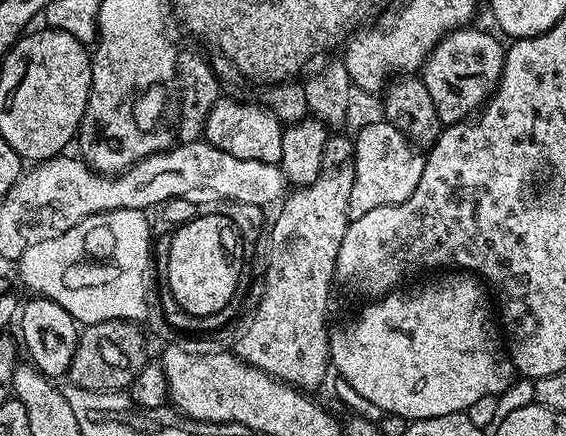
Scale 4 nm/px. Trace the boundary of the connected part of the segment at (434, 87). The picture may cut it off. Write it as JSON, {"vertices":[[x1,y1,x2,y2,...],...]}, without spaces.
{"vertices":[[459,28,445,34,426,58,420,77,432,96,436,113,443,124,467,121,490,101,504,68,507,47,501,37,493,38,486,30]]}

